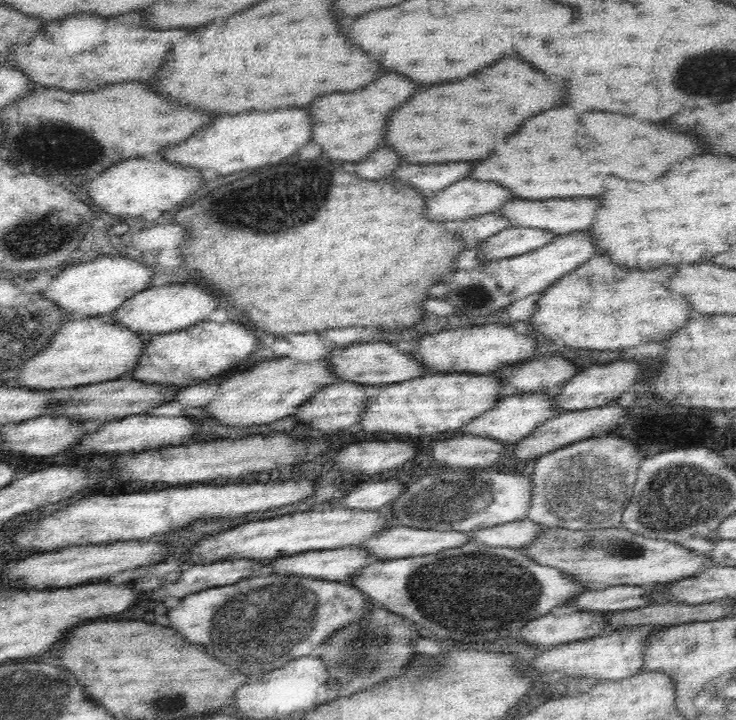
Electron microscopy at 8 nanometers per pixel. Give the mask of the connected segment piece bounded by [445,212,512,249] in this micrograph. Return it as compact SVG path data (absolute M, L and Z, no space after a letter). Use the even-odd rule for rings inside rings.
M490 213L462 221L448 221L445 223L450 231L464 243L465 248L474 249L482 240L512 227L510 219L506 219L502 213Z

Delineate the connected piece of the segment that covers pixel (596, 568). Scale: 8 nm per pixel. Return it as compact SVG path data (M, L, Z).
M548 527L538 540L520 549L538 564L558 568L572 579L584 583L586 588L597 591L618 585L666 585L688 576L696 576L698 572L712 567L712 561L706 553L692 552L688 547L666 540L637 535L626 528L572 531L564 527Z

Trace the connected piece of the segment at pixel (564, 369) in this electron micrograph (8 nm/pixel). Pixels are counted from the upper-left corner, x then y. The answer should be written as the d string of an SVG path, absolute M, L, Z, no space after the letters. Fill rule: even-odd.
M548 356L536 358L524 363L512 365L511 373L505 374L502 379L504 385L512 385L518 394L529 392L550 392L557 390L566 380L578 374L578 368L562 358L562 356Z

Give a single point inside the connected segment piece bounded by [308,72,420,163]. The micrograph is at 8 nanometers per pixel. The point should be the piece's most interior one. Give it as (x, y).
(348, 127)

